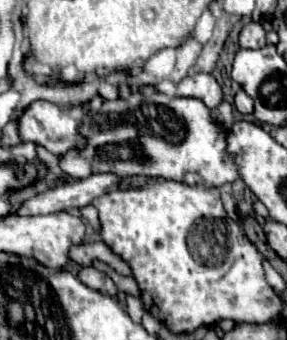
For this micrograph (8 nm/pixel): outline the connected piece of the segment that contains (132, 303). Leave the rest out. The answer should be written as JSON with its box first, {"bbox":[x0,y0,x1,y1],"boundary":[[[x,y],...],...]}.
{"bbox":[126,295,144,324],"boundary":[[[128,295],[126,297],[126,311],[132,317],[132,321],[140,324],[144,315],[144,307],[142,307],[142,301],[140,297],[132,297]]]}

